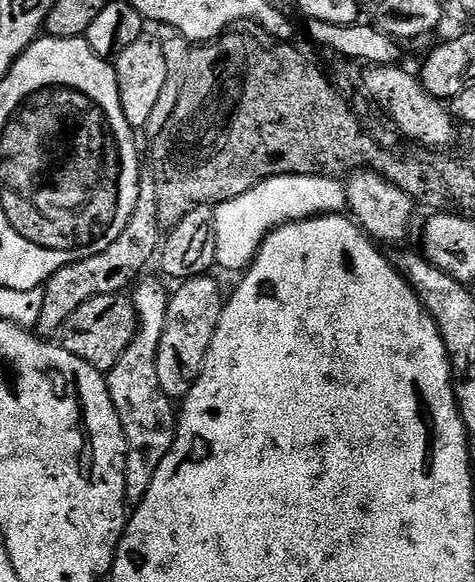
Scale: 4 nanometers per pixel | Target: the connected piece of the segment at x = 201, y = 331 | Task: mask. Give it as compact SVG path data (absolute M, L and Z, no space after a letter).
M214 276L187 278L178 291L170 294L168 316L164 320L164 336L160 336L160 348L156 356L156 376L160 376L160 388L171 400L181 400L196 384L206 359L208 348L214 339L216 324L224 305L224 294Z

